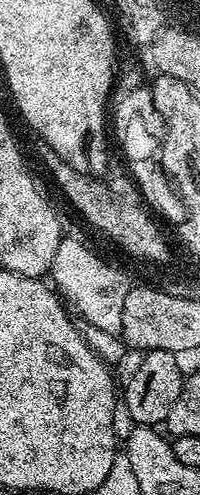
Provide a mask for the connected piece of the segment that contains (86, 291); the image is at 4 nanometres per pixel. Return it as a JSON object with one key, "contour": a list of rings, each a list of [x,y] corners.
{"contour":[[[63,237],[59,241],[59,249],[55,249],[52,275],[52,286],[74,312],[78,311],[82,320],[103,329],[103,333],[120,336],[123,325],[123,301],[127,301],[131,280],[119,268],[112,267],[105,259],[100,259],[87,244]]]}

